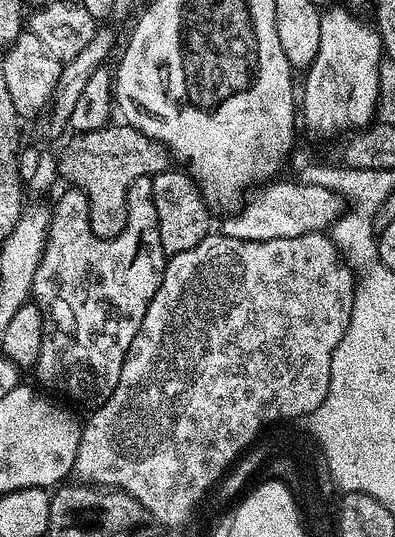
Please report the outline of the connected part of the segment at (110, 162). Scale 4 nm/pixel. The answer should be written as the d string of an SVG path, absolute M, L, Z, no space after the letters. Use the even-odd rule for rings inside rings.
M126 123L108 124L97 131L75 133L66 138L67 146L59 149L58 176L68 186L80 189L87 195L87 208L91 218L91 230L95 237L111 241L127 222L127 192L133 182L142 177L156 177L172 168L173 158L162 143L149 139Z

